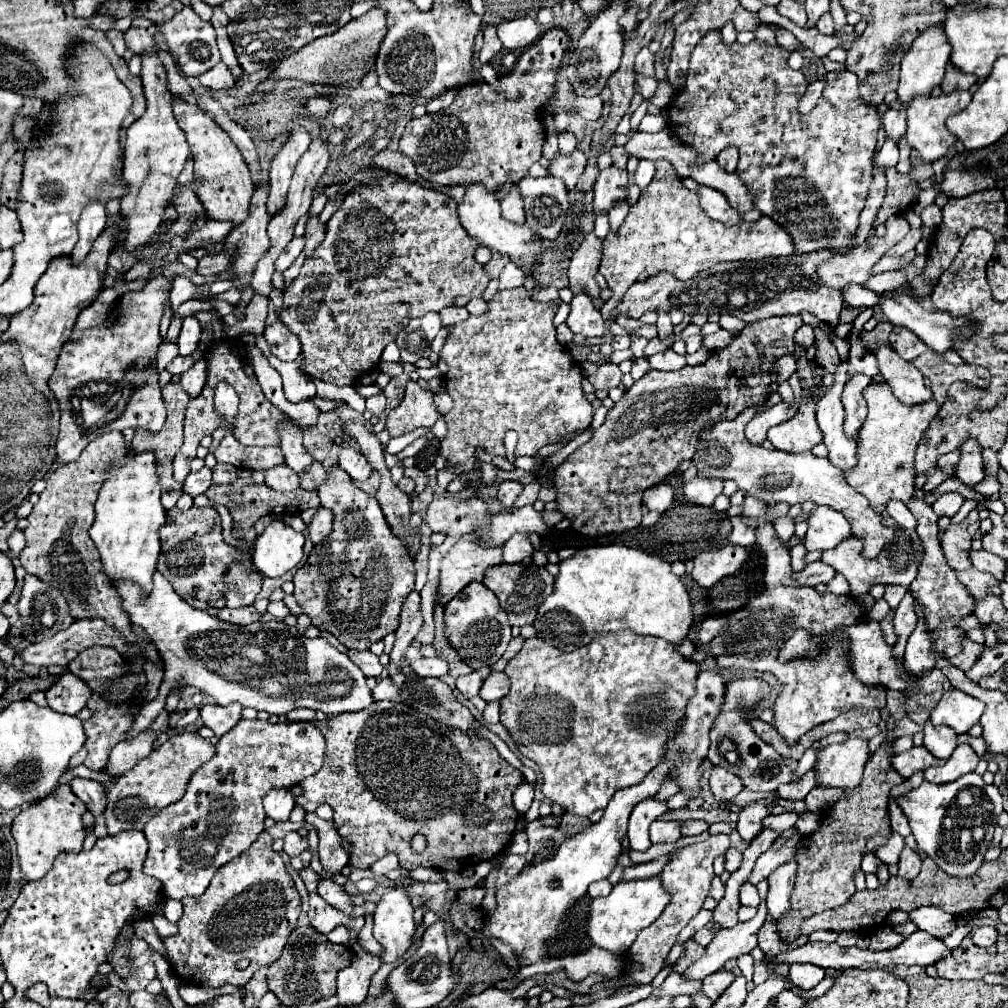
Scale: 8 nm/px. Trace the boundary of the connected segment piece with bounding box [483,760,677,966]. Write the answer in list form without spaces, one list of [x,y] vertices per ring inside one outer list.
[[[671,760],[661,762],[645,776],[643,782],[617,790],[601,822],[591,824],[589,828],[575,834],[573,838],[567,838],[559,846],[555,858],[523,868],[519,876],[515,876],[509,884],[499,888],[497,910],[491,922],[485,924],[483,936],[487,940],[495,936],[495,938],[501,938],[505,944],[509,944],[521,966],[545,962],[549,956],[561,954],[565,946],[561,942],[555,942],[553,938],[565,928],[565,914],[573,908],[573,904],[581,896],[585,896],[587,886],[591,882],[597,882],[611,874],[621,854],[621,842],[627,836],[627,820],[629,820],[631,810],[639,802],[647,798],[655,798],[661,784],[669,780],[675,768],[677,768],[675,762]]]

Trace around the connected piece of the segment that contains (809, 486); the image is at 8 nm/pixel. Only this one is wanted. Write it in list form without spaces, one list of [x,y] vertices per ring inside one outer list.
[[[747,408],[735,420],[717,422],[713,430],[705,430],[699,436],[699,444],[693,456],[697,474],[701,478],[735,480],[741,490],[745,490],[749,496],[763,500],[765,504],[777,504],[777,502],[797,504],[797,502],[813,500],[817,504],[843,512],[843,516],[849,520],[853,528],[853,534],[857,538],[863,538],[865,542],[863,554],[869,558],[875,558],[889,542],[889,538],[893,538],[895,530],[885,528],[881,524],[881,516],[873,512],[869,500],[861,496],[855,488],[851,488],[845,480],[845,472],[837,470],[827,458],[817,458],[811,452],[787,454],[787,452],[767,450],[763,446],[749,444],[745,438],[745,426],[757,414],[757,410],[759,408]]]

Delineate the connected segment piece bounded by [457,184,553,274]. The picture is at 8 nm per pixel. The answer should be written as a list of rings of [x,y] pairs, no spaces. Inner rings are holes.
[[[473,184],[465,190],[465,200],[463,204],[459,204],[457,208],[459,212],[459,220],[463,224],[463,228],[467,230],[467,234],[471,238],[477,240],[479,246],[485,246],[489,248],[491,252],[497,252],[497,254],[503,254],[503,256],[509,256],[513,262],[517,262],[527,274],[533,274],[533,266],[539,262],[539,254],[553,246],[551,240],[541,240],[541,236],[537,232],[533,232],[527,224],[513,224],[509,220],[505,220],[501,214],[499,214],[499,204],[497,204],[497,198],[495,194],[489,194],[481,184]]]

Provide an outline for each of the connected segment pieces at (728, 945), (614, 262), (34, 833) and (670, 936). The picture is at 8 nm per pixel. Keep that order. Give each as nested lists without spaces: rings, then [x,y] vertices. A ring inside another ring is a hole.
[[[761,880],[757,884],[761,904],[759,904],[755,918],[751,918],[749,922],[743,922],[743,924],[737,924],[729,930],[719,930],[715,934],[715,938],[707,944],[705,954],[697,962],[693,962],[693,966],[689,966],[689,970],[683,972],[685,978],[703,980],[705,976],[721,970],[725,966],[725,962],[729,962],[731,958],[739,958],[741,954],[749,954],[757,946],[757,932],[765,922],[763,906],[765,906],[767,890],[769,890],[767,880]]]
[[[657,160],[655,166],[657,174],[641,192],[637,204],[631,206],[625,222],[617,230],[609,232],[603,242],[599,272],[613,290],[613,296],[601,310],[605,322],[619,316],[617,306],[627,288],[639,280],[639,274],[671,272],[681,280],[689,280],[697,272],[725,260],[763,260],[793,254],[793,240],[769,216],[761,216],[755,222],[739,222],[735,226],[711,220],[701,210],[697,194],[683,186],[669,162]]]
[[[61,784],[53,794],[41,798],[41,802],[33,802],[27,806],[11,826],[11,834],[17,842],[21,872],[25,880],[39,880],[53,866],[53,860],[61,852],[79,852],[85,840],[83,814],[87,812],[87,804],[81,802],[69,788],[69,784]]]
[[[725,834],[709,836],[701,844],[691,844],[691,846],[681,848],[675,854],[675,858],[663,868],[661,876],[663,876],[665,888],[673,894],[673,902],[669,902],[669,906],[665,908],[665,914],[661,914],[661,918],[657,918],[657,922],[653,922],[653,926],[649,926],[649,930],[641,930],[641,934],[637,936],[637,942],[633,942],[633,946],[629,948],[627,960],[633,970],[641,970],[641,972],[625,972],[623,986],[651,984],[651,980],[663,968],[663,962],[665,962],[669,950],[673,948],[681,928],[685,928],[687,922],[703,908],[703,902],[705,902],[709,888],[711,888],[711,880],[715,878],[713,860],[719,854],[725,854],[727,848],[729,848],[729,836],[725,836]]]

